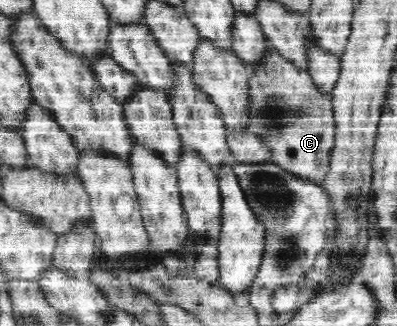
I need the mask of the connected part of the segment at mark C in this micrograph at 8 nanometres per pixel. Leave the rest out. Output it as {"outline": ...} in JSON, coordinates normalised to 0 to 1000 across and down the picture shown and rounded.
{"outline":[[[683,153],[668,190],[642,209],[632,233],[635,380],[627,408],[647,411],[688,460],[688,497],[753,549],[806,564],[831,512],[834,460],[844,436],[844,368],[831,288],[804,282],[786,233],[753,221],[733,193]]]}

